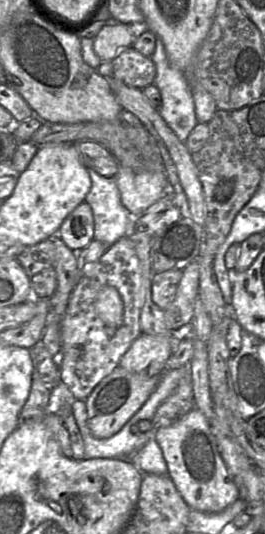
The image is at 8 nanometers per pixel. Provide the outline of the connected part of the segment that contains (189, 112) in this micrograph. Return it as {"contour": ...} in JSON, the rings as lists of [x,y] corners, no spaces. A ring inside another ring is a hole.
{"contour":[[[159,38],[156,39],[151,59],[156,66],[153,84],[159,88],[162,97],[159,114],[177,138],[186,143],[189,134],[198,124],[189,78],[186,73],[171,65]],[[182,120],[187,122],[185,127],[180,127]]]}

